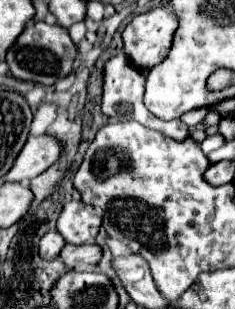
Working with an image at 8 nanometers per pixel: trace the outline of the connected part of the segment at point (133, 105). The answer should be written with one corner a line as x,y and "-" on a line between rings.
124,53
110,57
104,63
104,91
102,91
102,113
110,119
118,119
118,121
138,121
150,129
156,129
172,139
186,139
188,137
188,127
180,121
180,119
172,119
172,121
160,121
158,117
154,117
142,103
142,95
144,95
144,75
126,59

